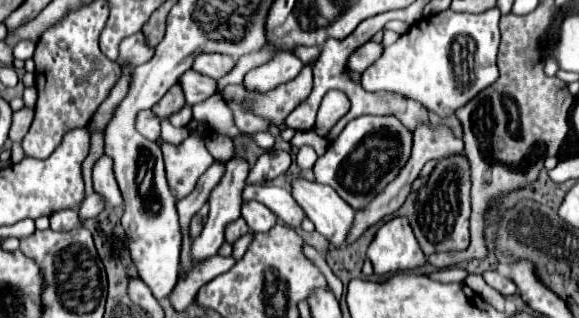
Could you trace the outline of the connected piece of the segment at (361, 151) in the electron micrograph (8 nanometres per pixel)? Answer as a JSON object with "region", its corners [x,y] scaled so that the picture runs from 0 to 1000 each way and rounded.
{"region":[[[622,365],[598,390],[580,440],[570,447],[560,491],[553,491],[542,516],[542,547],[549,579],[573,585],[591,629],[598,629],[611,660],[632,654],[649,610],[656,610],[698,528],[712,478],[712,415],[684,371],[684,365]]]}

